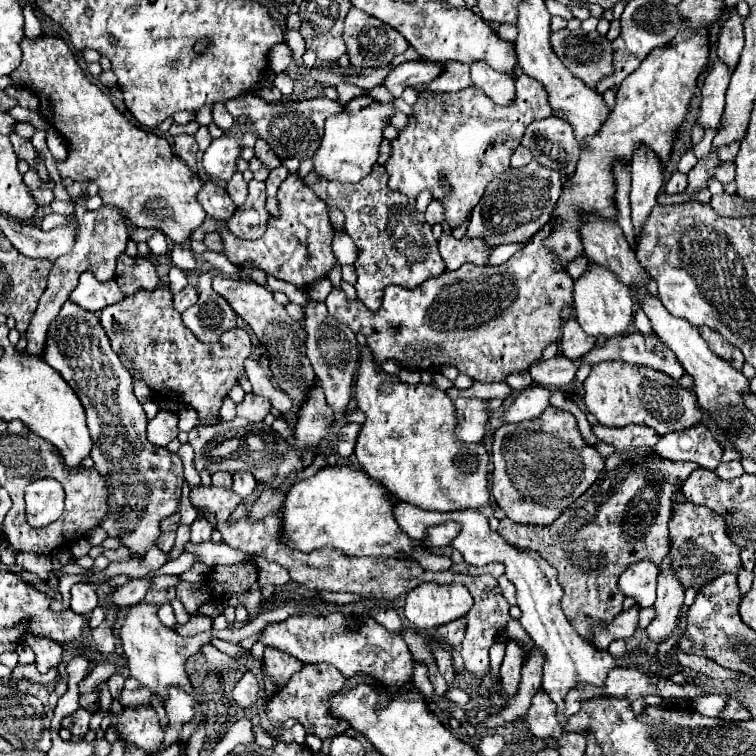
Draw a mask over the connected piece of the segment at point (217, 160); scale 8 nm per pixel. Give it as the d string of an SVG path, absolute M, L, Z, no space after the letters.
M220 136L212 140L208 150L204 152L202 166L208 176L220 178L220 180L230 180L232 174L236 172L236 158L240 156L242 146L238 144L236 138L232 136Z

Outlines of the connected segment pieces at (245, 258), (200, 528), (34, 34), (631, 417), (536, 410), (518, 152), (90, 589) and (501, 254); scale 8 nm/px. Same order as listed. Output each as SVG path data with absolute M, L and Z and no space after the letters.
M290 174L284 180L284 186L278 188L278 216L268 218L268 228L260 240L240 240L238 236L232 236L228 228L224 228L226 220L216 220L216 232L222 238L224 254L228 260L236 266L244 262L252 262L254 266L262 268L266 274L290 282L298 288L310 288L318 278L326 276L332 266L336 264L336 258L332 254L332 238L334 238L334 228L330 222L328 206L314 196L314 192L296 176Z
M198 516L196 520L194 520L194 524L192 524L192 542L196 542L196 544L200 544L200 542L204 542L204 540L210 540L210 536L212 536L212 526L208 524L208 520L206 518L202 518L202 516Z
M28 4L23 9L25 19L25 35L28 38L37 38L43 34L41 24L34 13L34 8Z
M620 360L592 366L590 376L584 380L584 402L588 412L592 412L604 426L644 424L654 428L660 436L674 430L686 430L708 420L700 412L696 396L672 380L672 376L642 364L628 364Z
M534 384L522 390L516 400L510 404L510 408L504 412L506 422L524 422L524 420L534 420L544 412L544 408L550 406L550 388Z
M518 146L518 148L514 150L514 154L512 154L510 166L512 166L512 168L522 168L522 166L526 166L530 160L532 160L532 154L530 154L530 150L528 150L528 148L522 148L522 146Z
M78 582L72 586L72 600L70 608L76 614L90 614L98 606L98 596L92 584L88 582Z
M508 244L508 246L498 246L498 248L492 248L492 252L490 252L490 256L488 256L488 264L502 264L502 262L506 262L516 250L518 250L520 246L518 244Z

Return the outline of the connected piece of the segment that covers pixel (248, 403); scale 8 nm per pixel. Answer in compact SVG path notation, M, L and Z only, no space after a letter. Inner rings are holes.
M246 394L246 398L236 406L236 412L250 422L260 422L270 412L270 400L256 394Z

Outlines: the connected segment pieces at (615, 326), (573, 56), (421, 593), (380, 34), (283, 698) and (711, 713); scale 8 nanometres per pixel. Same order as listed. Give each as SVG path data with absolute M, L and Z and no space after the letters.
M592 264L592 268L580 280L574 282L574 310L578 324L586 334L614 338L626 334L632 326L634 302L630 290L620 284L612 272L608 272L604 266Z
M560 30L550 36L550 44L562 64L588 88L596 88L596 84L608 76L612 76L612 42L608 36L600 36L598 32L584 34L578 30Z
M436 582L420 584L406 596L404 614L408 622L418 630L434 630L456 618L462 618L472 606L468 588L442 586Z
M350 8L346 22L344 22L344 42L348 46L348 56L350 56L350 64L356 70L368 70L368 68L388 68L392 58L406 52L410 46L406 44L404 36L400 36L400 32L396 32L392 26L368 16L366 12L358 10L358 8Z
M304 664L304 668L300 672L296 672L296 676L292 676L292 680L288 680L288 684L284 686L284 690L276 692L274 696L270 696L268 704L266 704L266 716L268 720L274 722L286 722L288 718L296 718L306 734L314 734L320 740L328 740L336 734L342 734L348 728L348 722L344 720L336 720L328 714L328 704L326 698L334 692L338 692L344 686L344 676L332 668L332 664Z
M707 694L699 697L695 704L695 710L708 717L719 718L728 698L715 694Z

